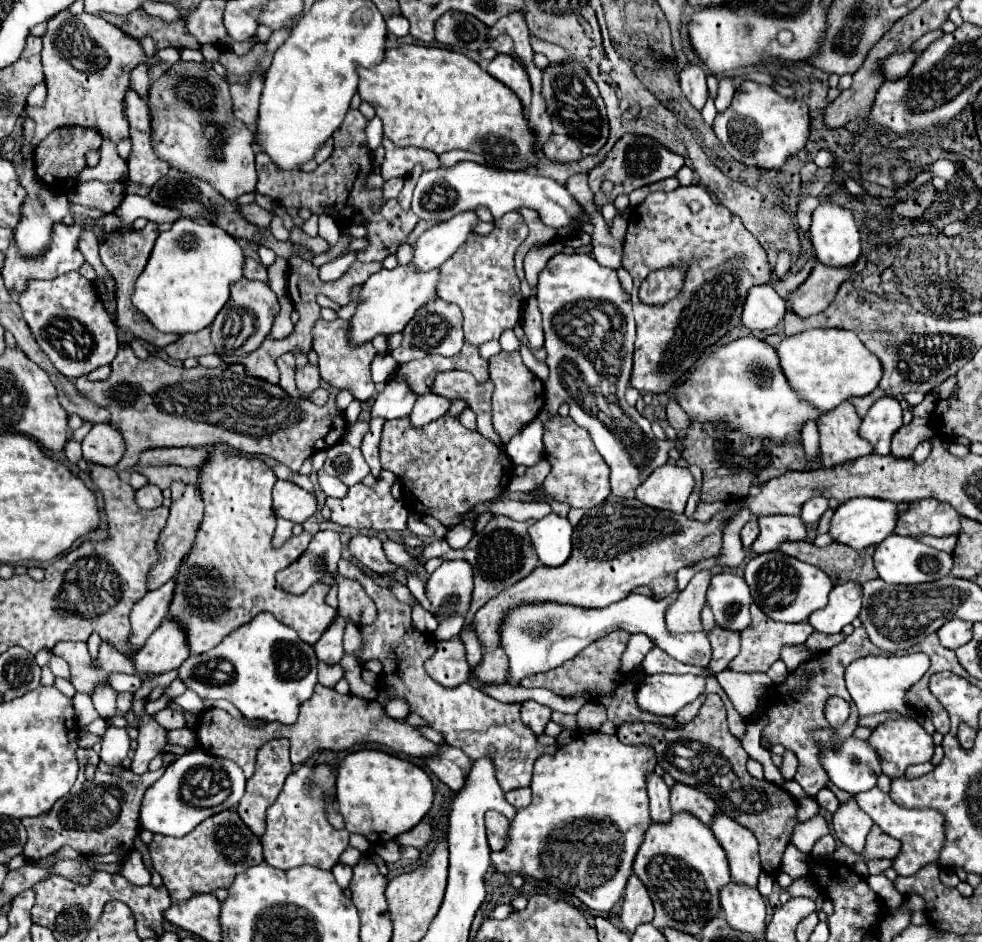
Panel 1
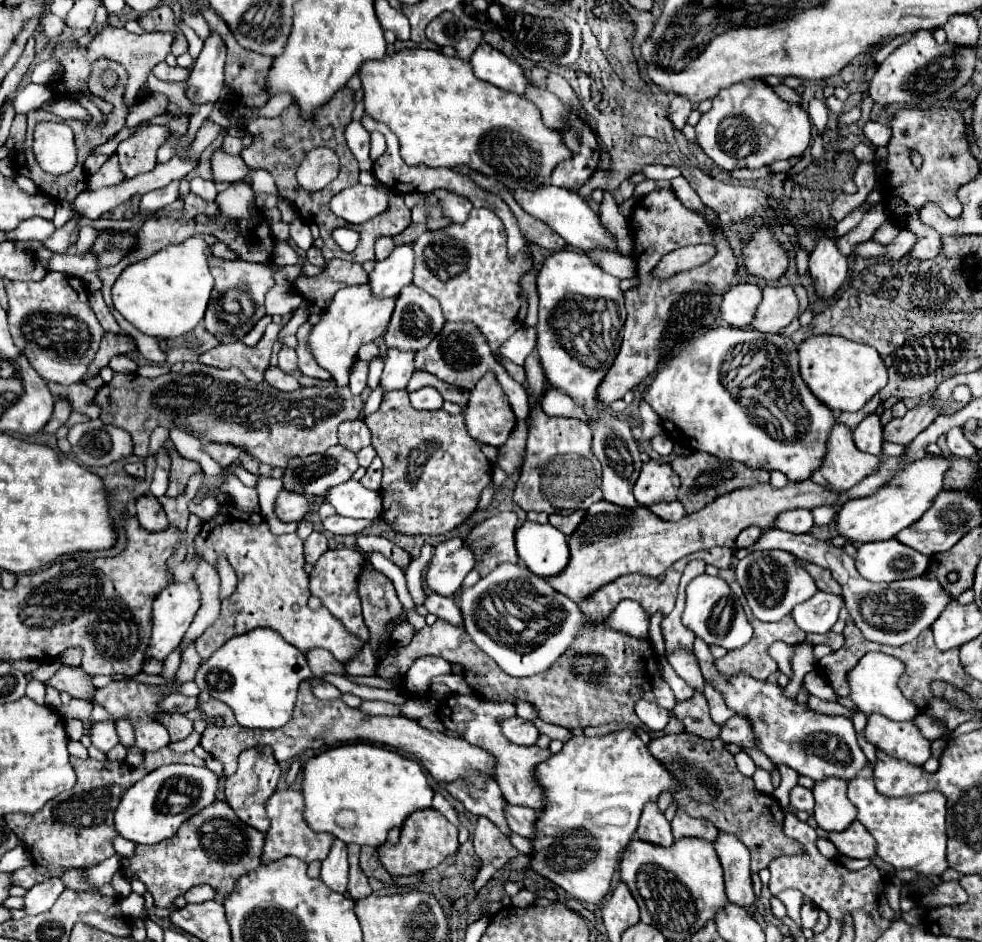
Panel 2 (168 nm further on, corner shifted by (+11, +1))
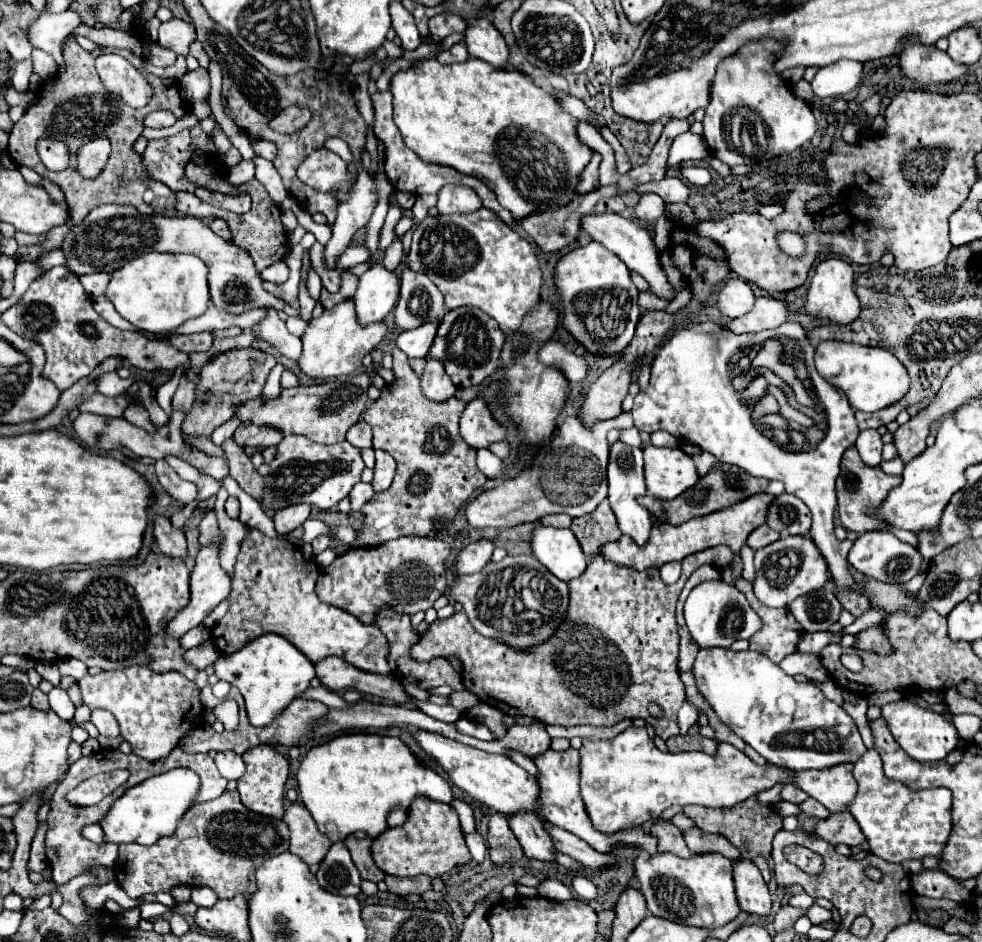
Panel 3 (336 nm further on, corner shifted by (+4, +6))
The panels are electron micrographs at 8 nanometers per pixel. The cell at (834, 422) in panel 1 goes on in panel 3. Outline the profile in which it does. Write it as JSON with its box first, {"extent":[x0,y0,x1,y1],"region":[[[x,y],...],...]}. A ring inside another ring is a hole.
{"extent":[836,448,902,534],"region":[[[854,448],[846,450],[846,454],[844,454],[844,458],[842,458],[842,466],[840,466],[840,476],[838,476],[838,480],[836,480],[838,512],[840,512],[842,526],[844,526],[846,530],[852,530],[852,532],[858,532],[858,534],[886,528],[886,522],[878,522],[878,520],[872,516],[872,512],[880,506],[882,498],[886,498],[886,494],[888,494],[894,486],[898,486],[898,482],[902,482],[902,478],[898,478],[898,476],[888,476],[888,474],[884,474],[880,468],[868,468],[868,466],[864,466]]]}

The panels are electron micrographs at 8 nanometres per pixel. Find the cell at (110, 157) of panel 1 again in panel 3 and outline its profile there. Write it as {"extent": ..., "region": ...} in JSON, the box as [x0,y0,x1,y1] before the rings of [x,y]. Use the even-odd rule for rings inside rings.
{"extent":[5,87,36,109],"region":[[[10,87],[5,91],[5,99],[10,107],[21,106],[24,109],[28,109],[36,102],[36,93],[18,93],[13,87]]]}

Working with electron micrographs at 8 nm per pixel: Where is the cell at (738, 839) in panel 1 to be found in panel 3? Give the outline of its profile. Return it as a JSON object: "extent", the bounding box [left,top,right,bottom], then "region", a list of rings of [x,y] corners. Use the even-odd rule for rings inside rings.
{"extent":[734,860,772,916],"region":[[[750,860],[734,862],[734,884],[738,904],[744,912],[754,916],[768,916],[772,908],[768,886],[760,870]]]}

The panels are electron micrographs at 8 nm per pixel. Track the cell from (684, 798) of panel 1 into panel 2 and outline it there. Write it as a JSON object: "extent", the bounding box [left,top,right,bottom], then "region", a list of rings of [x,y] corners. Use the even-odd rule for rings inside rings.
{"extent":[673,809,719,841],"region":[[[677,809],[673,821],[673,837],[681,839],[681,837],[701,837],[707,841],[715,841],[715,835],[719,833],[717,827],[709,821],[709,819],[695,819],[691,815],[687,815],[687,811]]]}

